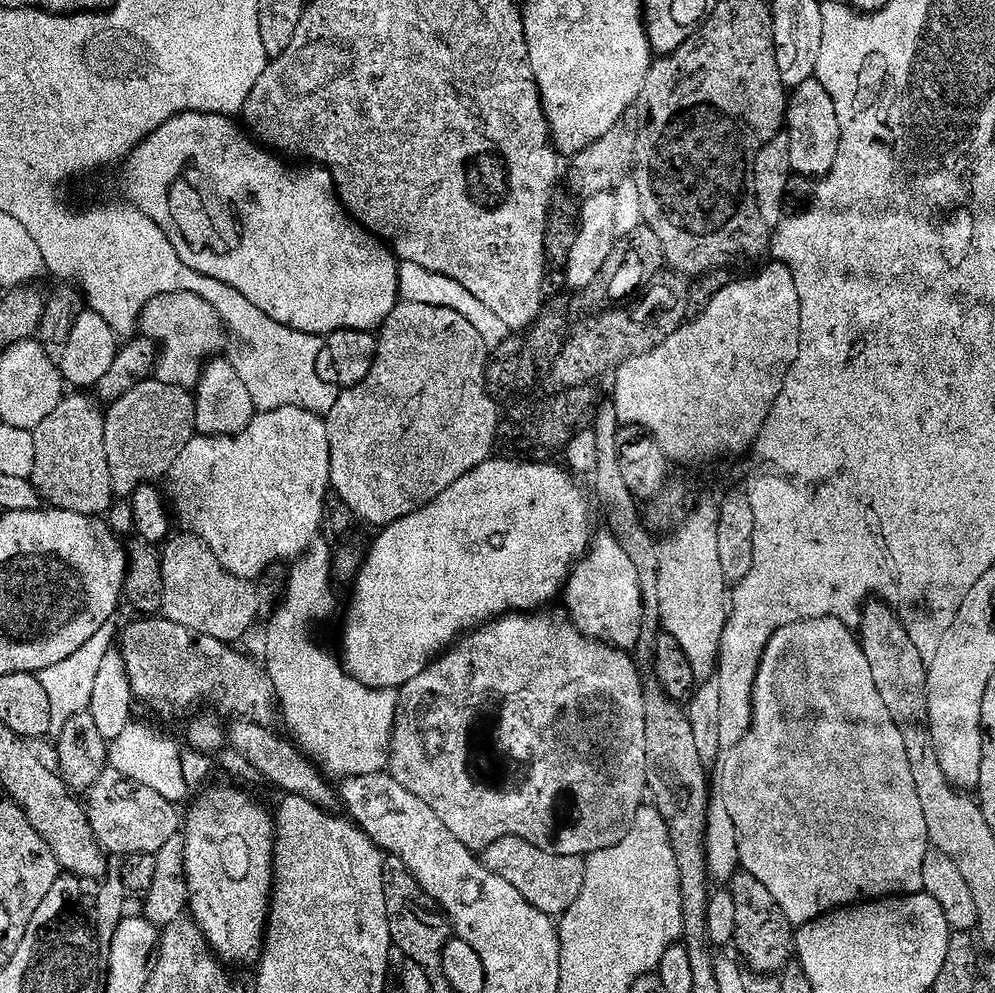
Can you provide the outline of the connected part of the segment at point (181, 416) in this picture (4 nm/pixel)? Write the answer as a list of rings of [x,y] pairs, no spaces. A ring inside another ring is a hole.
[[[149,378],[112,403],[104,425],[113,493],[130,498],[143,484],[163,481],[178,462],[178,454],[197,435],[196,397],[187,388]]]

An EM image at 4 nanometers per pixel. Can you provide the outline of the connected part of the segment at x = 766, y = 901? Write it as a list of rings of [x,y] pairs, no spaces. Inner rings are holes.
[[[737,871],[730,881],[730,891],[736,903],[735,921],[737,923],[735,946],[740,947],[745,965],[753,964],[753,969],[764,974],[780,974],[793,963],[796,956],[796,932],[794,925],[782,914],[782,906],[774,902],[774,894],[754,878],[754,874]]]

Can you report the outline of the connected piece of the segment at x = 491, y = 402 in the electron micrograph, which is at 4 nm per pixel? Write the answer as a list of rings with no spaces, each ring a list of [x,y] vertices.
[[[400,300],[395,310],[391,312],[378,329],[376,342],[376,357],[370,374],[358,386],[343,389],[337,395],[334,406],[326,413],[328,425],[328,437],[330,438],[330,488],[335,495],[350,506],[350,510],[356,515],[357,521],[365,520],[368,524],[380,524],[387,526],[398,522],[406,514],[414,514],[418,509],[425,508],[442,490],[450,490],[458,478],[470,474],[478,466],[482,466],[488,460],[493,459],[495,448],[498,448],[497,432],[502,419],[502,412],[496,409],[497,401],[488,394],[486,386],[486,366],[490,349],[486,342],[482,342],[482,334],[462,318],[455,310],[446,310],[442,306],[426,306],[422,302],[406,302]]]

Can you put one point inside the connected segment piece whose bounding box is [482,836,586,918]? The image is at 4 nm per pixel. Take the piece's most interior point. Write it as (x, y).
(551, 883)

